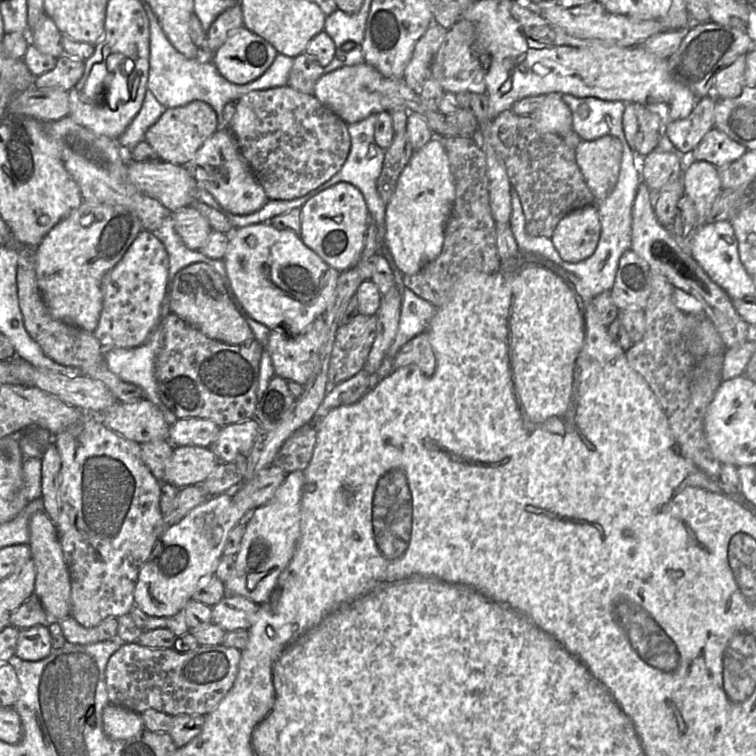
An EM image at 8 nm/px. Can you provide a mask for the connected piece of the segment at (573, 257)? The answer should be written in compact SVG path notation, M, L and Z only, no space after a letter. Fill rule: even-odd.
M592 204L564 216L553 231L551 241L562 260L578 263L594 253L600 232L598 210Z

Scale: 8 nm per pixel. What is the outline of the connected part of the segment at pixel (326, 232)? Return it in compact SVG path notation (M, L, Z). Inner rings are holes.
M338 182L308 199L300 208L300 238L327 265L343 272L358 264L362 281L370 280L372 263L361 261L364 236L371 221L366 202L361 191L349 182Z

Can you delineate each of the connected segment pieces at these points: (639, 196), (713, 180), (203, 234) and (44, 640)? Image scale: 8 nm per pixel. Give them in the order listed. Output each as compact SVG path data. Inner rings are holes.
M644 181L637 188L632 207L630 250L647 262L653 275L665 276L675 288L692 295L702 304L703 315L712 321L726 348L740 345L752 337L752 327L736 312L727 293L708 277L691 254L684 252L670 232L659 224L654 213L654 193Z
M688 159L682 181L684 194L694 203L698 223L705 223L714 201L723 189L718 168L706 161Z
M193 206L171 212L174 229L184 245L199 250L206 242L212 228L208 220Z
M47 625L20 629L15 654L24 661L39 661L52 651L51 634Z

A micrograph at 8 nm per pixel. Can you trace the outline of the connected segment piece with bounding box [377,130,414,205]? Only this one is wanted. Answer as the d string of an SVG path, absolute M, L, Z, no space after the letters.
M406 130L405 133L394 134L392 144L385 151L382 171L377 179L377 191L386 205L395 191L402 170L410 161L413 150Z

